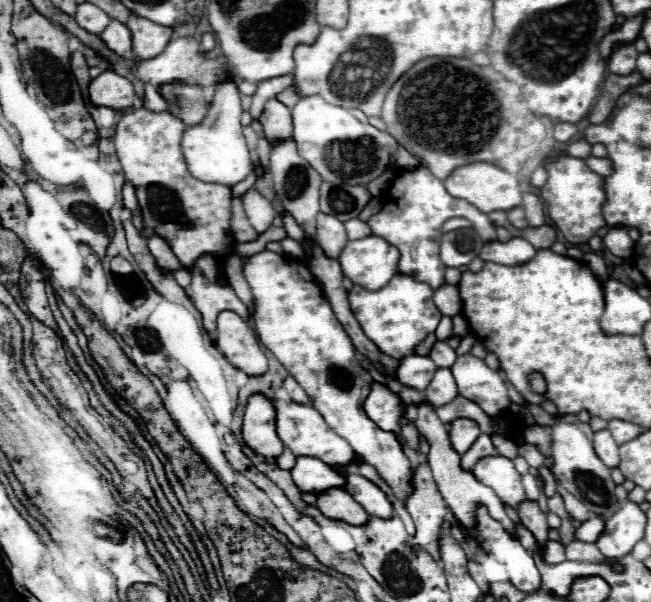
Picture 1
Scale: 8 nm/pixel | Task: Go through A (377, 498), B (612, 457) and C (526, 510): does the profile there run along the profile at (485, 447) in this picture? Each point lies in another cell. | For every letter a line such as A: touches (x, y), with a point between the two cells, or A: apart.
A: apart
B: apart
C: apart

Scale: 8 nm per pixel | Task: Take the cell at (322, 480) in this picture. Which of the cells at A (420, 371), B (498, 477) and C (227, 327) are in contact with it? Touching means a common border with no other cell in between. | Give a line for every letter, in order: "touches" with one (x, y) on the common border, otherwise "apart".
A: apart
B: apart
C: apart

